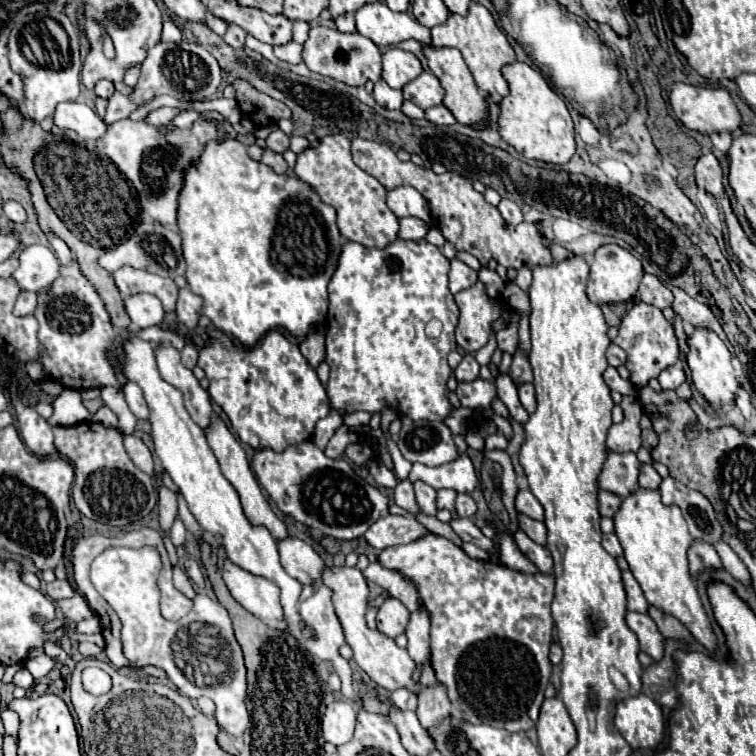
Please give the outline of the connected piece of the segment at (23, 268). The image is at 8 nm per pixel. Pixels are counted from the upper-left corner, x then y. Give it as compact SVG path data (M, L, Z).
M36 243L20 251L20 265L14 271L20 289L38 293L44 287L50 287L58 275L60 263L50 247Z

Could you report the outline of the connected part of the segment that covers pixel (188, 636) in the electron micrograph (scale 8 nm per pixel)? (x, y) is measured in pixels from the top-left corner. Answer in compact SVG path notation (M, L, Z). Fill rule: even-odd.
M108 547L104 549L92 563L92 583L98 593L110 603L110 607L118 613L122 621L122 651L126 659L134 667L156 665L168 673L168 679L180 689L182 695L190 699L210 697L216 703L218 725L230 735L242 735L250 727L250 715L246 709L246 667L242 659L240 645L234 639L232 623L228 611L208 595L202 595L202 601L196 603L196 613L188 613L182 621L166 621L158 611L158 587L152 573L142 571L146 563L142 563L142 551L152 551L152 547L130 549L130 547Z

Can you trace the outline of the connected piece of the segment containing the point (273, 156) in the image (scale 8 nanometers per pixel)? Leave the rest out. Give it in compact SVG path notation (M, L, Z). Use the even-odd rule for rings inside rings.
M270 149L264 151L262 161L264 161L266 165L270 165L276 173L286 173L286 171L288 171L288 163L286 163L286 159L284 159L280 153L274 153L274 151L270 151Z

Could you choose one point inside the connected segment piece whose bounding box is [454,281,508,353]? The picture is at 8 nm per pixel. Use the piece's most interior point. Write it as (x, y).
(477, 312)

